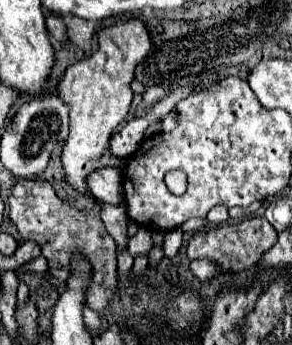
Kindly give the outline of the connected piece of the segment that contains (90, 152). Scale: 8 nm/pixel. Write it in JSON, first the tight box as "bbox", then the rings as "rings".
{"bbox":[57,18,153,192],"rings":[[[139,18],[121,20],[99,32],[99,48],[91,56],[71,64],[57,85],[59,96],[71,106],[69,136],[63,146],[61,162],[69,184],[79,192],[87,192],[85,178],[93,170],[103,166],[119,166],[121,160],[109,152],[109,138],[129,112],[133,100],[133,72],[151,50],[153,40],[147,26]]]}

